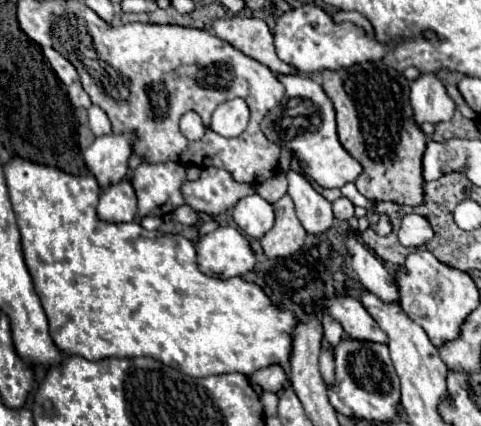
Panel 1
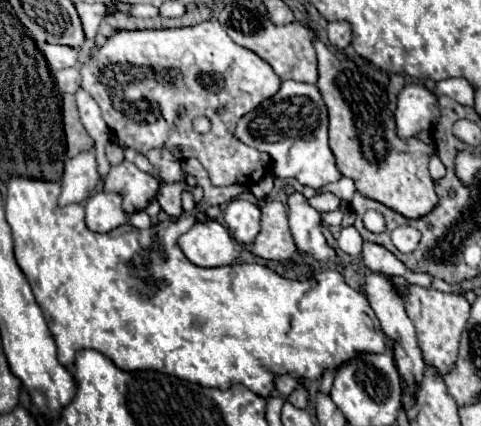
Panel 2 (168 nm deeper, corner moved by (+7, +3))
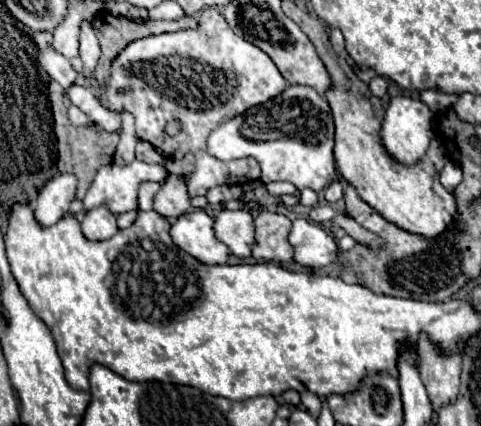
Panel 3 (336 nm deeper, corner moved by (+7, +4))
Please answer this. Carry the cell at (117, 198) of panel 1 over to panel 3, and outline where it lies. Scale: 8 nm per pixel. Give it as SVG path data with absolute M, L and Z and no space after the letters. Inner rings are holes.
M98 206L90 212L86 212L82 220L82 234L88 240L108 240L118 232L116 226L116 216L106 210L104 206Z

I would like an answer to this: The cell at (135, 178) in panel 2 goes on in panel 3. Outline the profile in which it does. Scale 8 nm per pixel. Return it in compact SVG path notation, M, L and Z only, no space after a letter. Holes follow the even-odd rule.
M134 160L132 164L120 168L116 164L108 164L102 166L92 182L92 186L88 188L82 204L84 204L84 212L96 208L96 206L108 206L108 210L112 210L112 214L122 214L128 210L136 210L138 202L136 202L136 194L138 194L138 186L144 180L152 180L152 182L164 182L168 176L168 170L164 166L164 162L160 164L146 164L140 160Z

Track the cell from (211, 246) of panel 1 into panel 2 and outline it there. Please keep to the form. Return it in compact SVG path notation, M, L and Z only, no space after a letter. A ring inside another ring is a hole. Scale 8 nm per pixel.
M196 221L188 233L178 239L184 255L198 267L224 267L236 263L240 251L236 241L216 221Z

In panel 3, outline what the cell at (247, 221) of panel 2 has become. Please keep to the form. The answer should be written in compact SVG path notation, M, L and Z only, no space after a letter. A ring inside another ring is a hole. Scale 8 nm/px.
M222 208L214 220L214 236L228 246L230 254L238 258L248 258L254 246L254 218L252 214L242 210L226 210Z

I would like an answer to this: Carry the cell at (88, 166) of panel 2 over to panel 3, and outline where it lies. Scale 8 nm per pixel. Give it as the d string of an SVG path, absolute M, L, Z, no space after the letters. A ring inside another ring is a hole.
M58 174L48 186L38 192L38 200L34 202L34 218L40 226L48 228L56 224L66 212L70 202L76 196L76 176L74 174Z

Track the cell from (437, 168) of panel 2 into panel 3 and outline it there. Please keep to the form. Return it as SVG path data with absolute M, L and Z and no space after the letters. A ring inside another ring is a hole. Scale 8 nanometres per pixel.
M448 162L442 170L440 170L440 182L442 186L452 192L460 182L462 182L462 170L454 164L454 162Z

